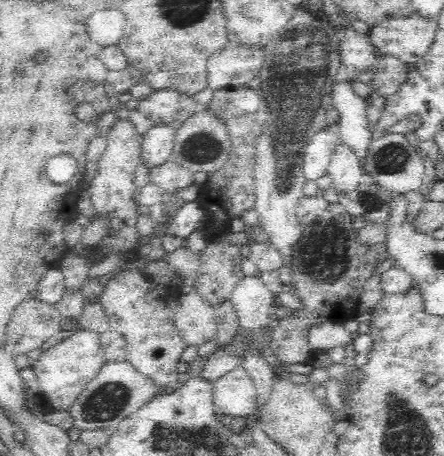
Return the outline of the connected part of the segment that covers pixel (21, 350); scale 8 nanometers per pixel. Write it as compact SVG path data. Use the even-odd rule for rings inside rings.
M38 299L20 302L6 326L4 346L9 346L14 354L24 354L35 348L41 348L50 337L62 330L60 314L54 305L48 305Z

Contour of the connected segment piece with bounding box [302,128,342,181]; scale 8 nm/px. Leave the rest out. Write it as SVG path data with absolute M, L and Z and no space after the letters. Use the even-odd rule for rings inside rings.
M324 128L317 135L314 135L305 148L302 167L304 178L315 181L326 175L331 156L340 144L342 142L336 131L330 132Z

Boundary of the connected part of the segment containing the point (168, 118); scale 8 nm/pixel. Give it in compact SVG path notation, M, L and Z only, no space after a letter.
M172 89L154 91L146 100L139 102L137 110L156 122L172 122L194 119L200 107L192 95Z

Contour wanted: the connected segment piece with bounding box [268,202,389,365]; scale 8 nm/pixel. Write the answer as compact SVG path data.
M339 202L329 203L314 222L301 230L301 236L290 248L287 266L292 277L291 293L300 300L300 308L274 323L274 338L268 349L281 363L312 365L320 351L310 345L314 328L324 324L344 325L360 315L360 294L364 293L368 278L389 254L385 243L371 247L360 244L352 220Z

